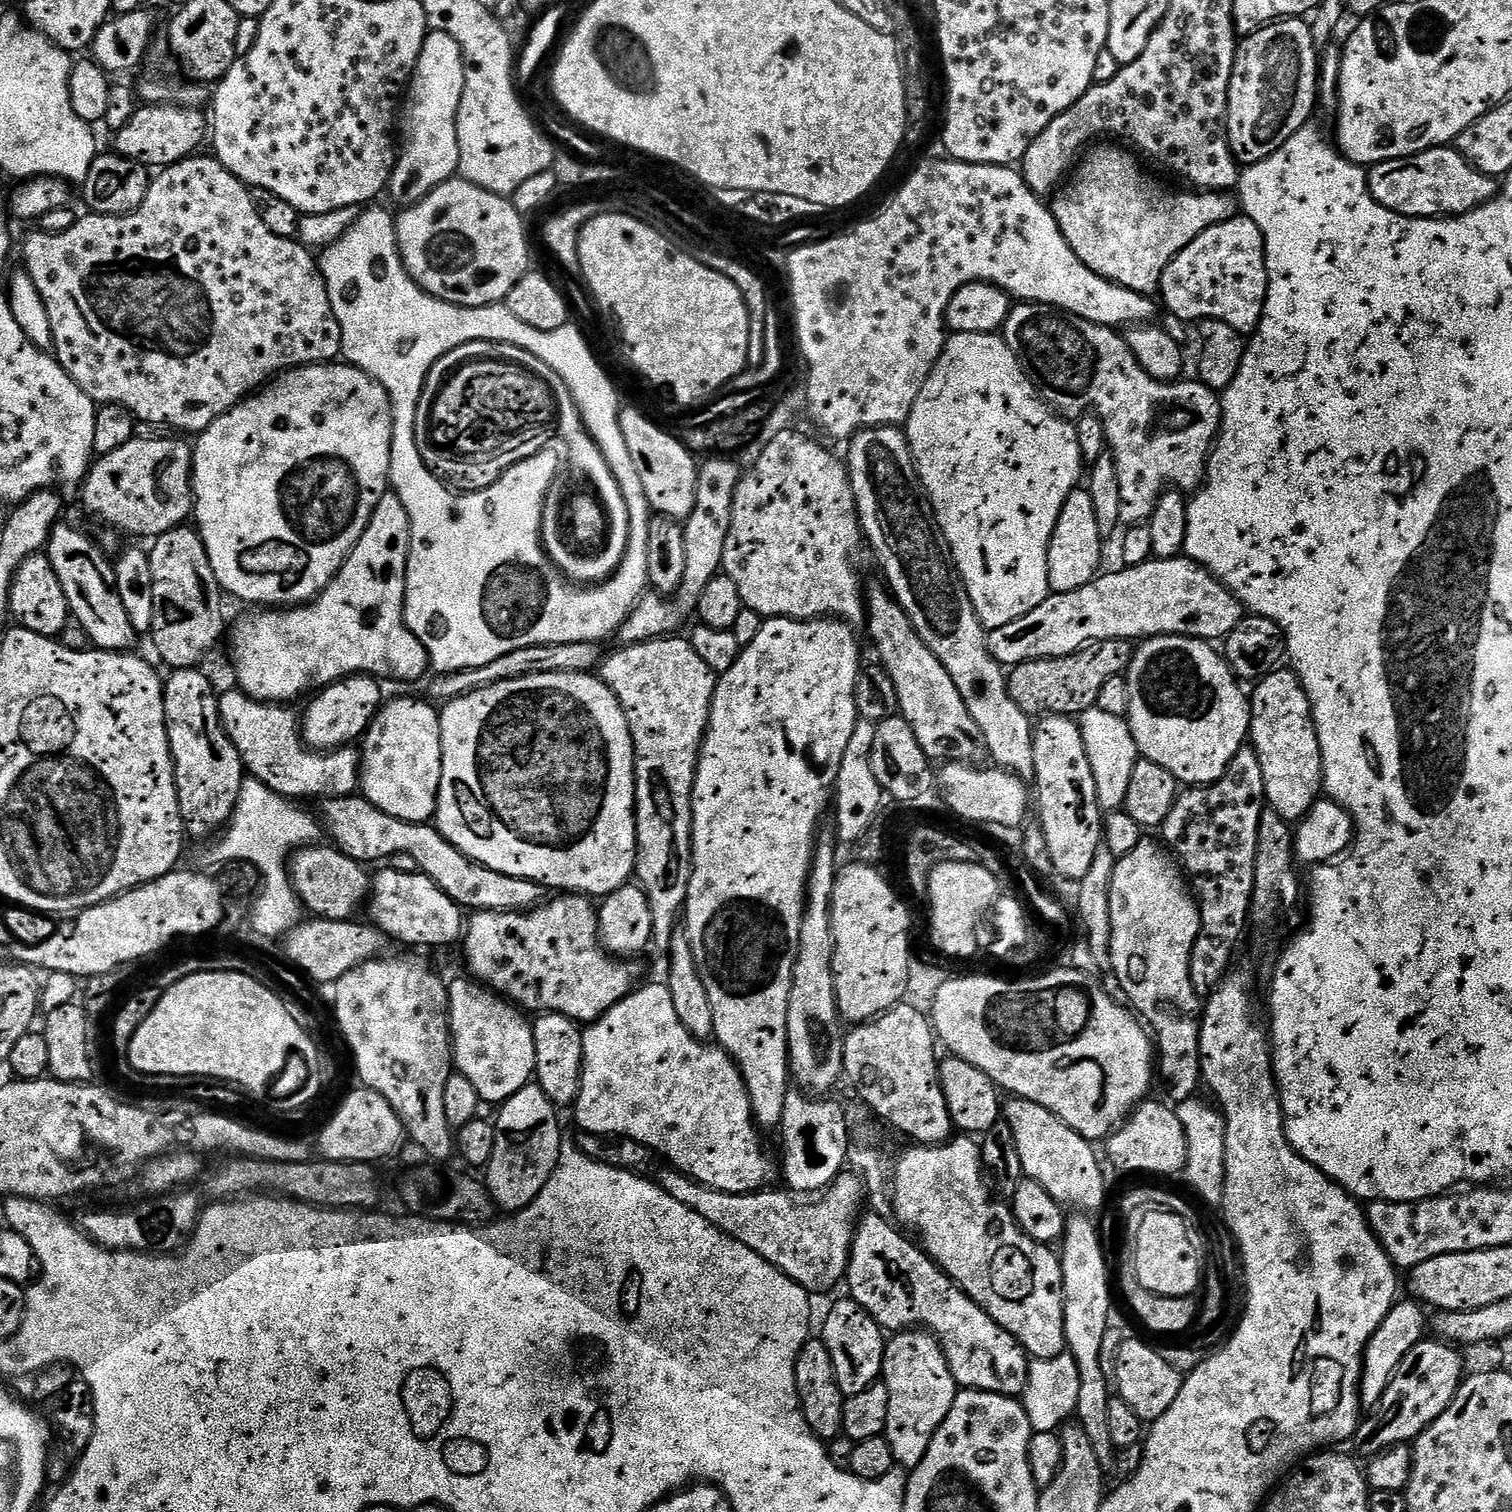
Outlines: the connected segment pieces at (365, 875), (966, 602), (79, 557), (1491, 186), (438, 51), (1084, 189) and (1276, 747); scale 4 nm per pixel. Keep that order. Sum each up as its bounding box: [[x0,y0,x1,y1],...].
[[288,842,370,920],[846,426,1034,780],[46,522,138,652],[1367,146,1498,220],[386,31,464,206],[1051,142,1238,297],[1250,671,1324,822]]

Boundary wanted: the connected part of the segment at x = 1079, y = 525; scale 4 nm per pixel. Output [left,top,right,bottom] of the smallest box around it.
[1048,486,1104,592]

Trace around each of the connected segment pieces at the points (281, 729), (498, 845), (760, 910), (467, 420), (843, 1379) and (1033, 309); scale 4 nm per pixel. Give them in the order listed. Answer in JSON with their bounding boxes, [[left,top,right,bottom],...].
[[219,690,360,802],[434,672,636,898],[682,616,862,1129],[416,340,553,492],[822,1300,886,1398],[1002,303,1222,526]]

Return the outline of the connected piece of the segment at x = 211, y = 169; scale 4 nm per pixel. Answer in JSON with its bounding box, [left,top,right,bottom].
[23,154,342,433]

